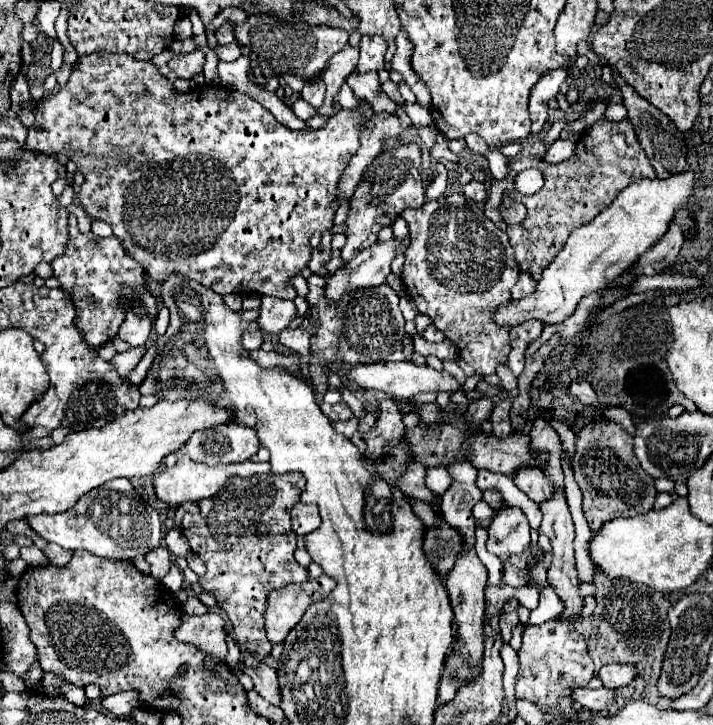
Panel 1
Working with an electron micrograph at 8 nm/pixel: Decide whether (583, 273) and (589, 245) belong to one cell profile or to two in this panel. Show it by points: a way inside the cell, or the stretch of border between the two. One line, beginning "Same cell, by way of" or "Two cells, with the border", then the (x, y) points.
Same cell, by way of (578, 262)

